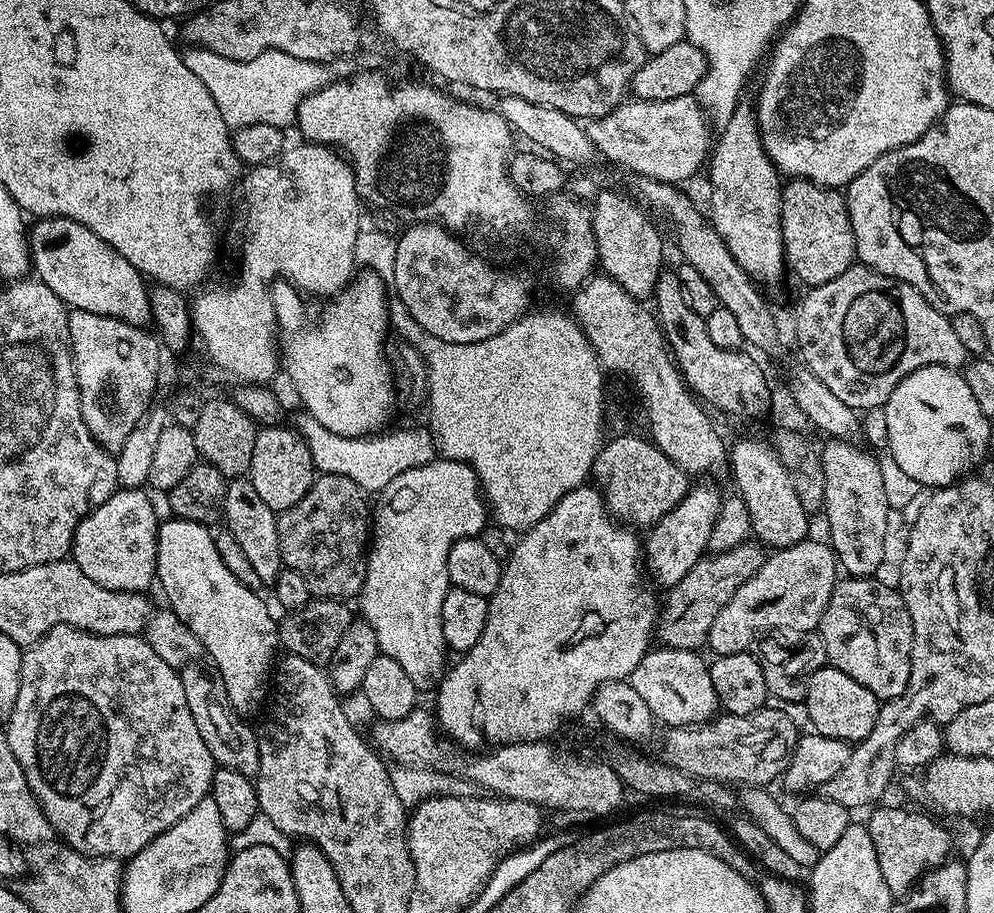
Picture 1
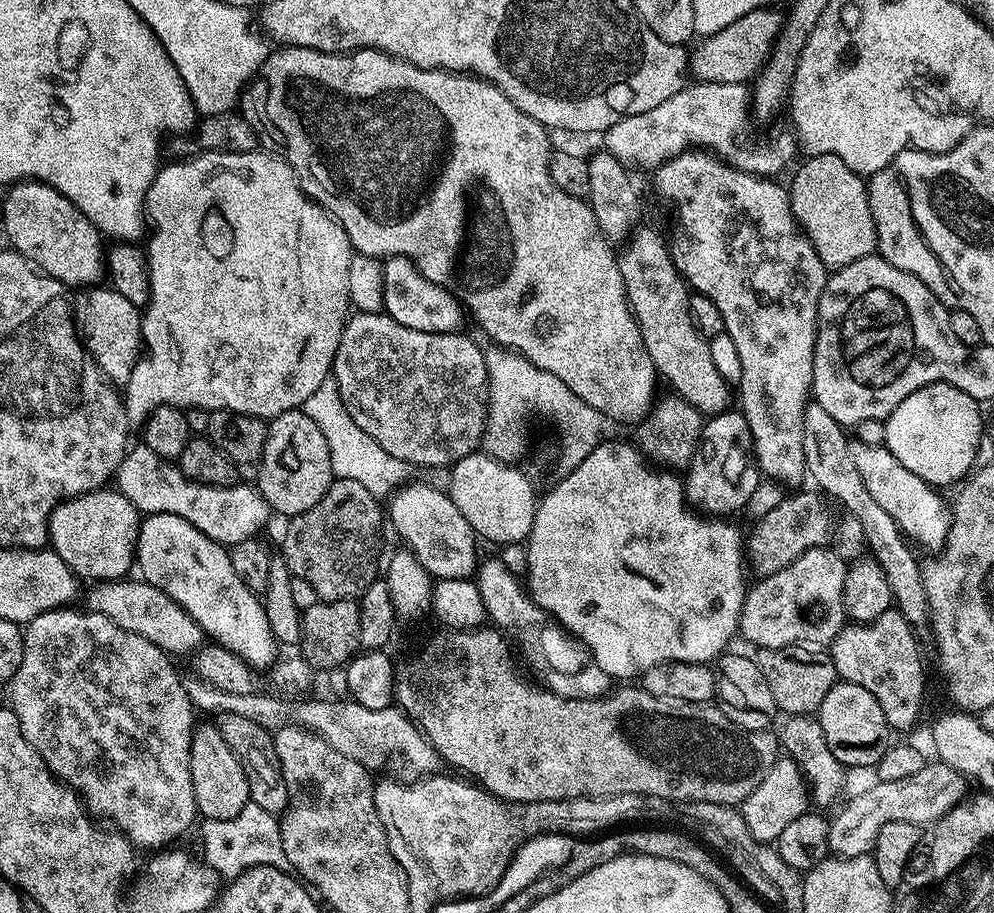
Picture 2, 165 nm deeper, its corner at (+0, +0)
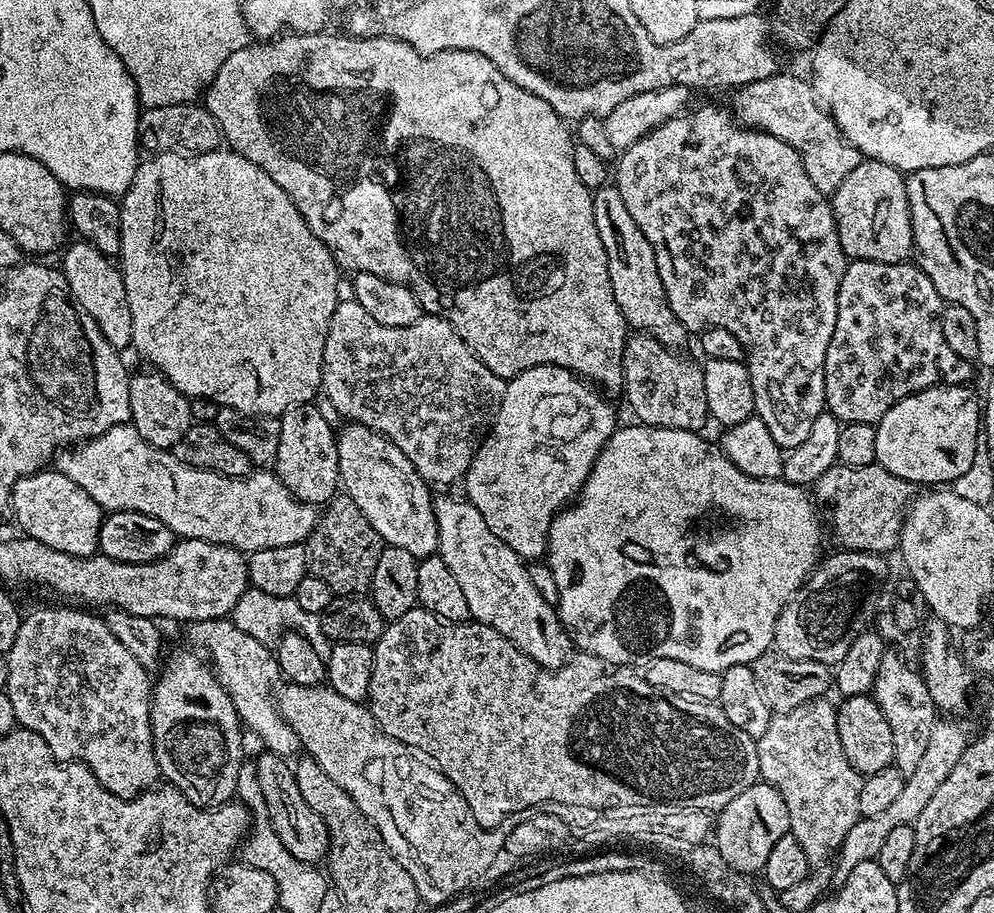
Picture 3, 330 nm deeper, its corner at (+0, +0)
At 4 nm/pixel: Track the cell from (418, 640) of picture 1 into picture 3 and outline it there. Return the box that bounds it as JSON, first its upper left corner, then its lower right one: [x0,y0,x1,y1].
[462,364,618,562]

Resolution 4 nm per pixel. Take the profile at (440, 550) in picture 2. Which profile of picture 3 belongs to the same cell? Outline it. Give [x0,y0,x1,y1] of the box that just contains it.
[336,424,438,558]

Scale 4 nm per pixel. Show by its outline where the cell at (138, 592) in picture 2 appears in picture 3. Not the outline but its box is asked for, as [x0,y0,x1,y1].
[187,618,301,758]

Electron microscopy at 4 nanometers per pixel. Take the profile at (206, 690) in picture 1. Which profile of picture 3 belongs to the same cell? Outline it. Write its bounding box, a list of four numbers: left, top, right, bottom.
[254,750,328,865]

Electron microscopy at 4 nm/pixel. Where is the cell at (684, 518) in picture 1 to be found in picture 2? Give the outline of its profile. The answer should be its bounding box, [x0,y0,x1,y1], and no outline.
[683,410,762,518]

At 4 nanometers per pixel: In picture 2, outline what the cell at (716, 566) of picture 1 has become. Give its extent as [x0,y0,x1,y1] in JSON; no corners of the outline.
[746,491,832,578]

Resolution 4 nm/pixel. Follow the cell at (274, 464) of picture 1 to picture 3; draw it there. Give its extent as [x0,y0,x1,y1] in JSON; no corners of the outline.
[275,402,340,506]

